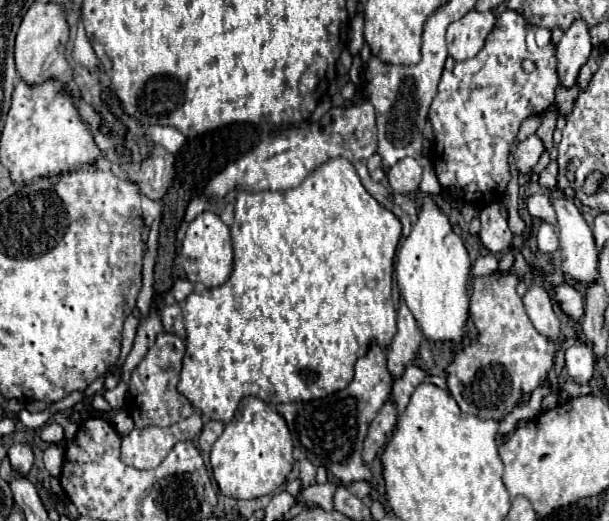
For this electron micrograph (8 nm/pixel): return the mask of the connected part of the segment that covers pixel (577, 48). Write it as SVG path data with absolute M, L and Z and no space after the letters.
M574 21L568 31L564 31L562 41L556 47L556 73L562 87L574 87L580 67L588 61L592 51L588 27L584 21Z

